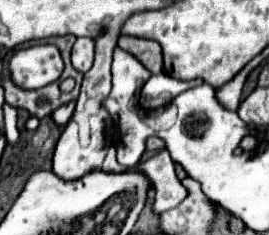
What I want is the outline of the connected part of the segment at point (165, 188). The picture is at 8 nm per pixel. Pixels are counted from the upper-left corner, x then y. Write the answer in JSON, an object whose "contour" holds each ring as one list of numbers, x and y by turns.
{"contour":[[166,149,138,163,136,169,142,169,144,173,148,173,148,177,154,183,156,197,154,197,152,211,158,211,158,215,176,207,184,199,184,187,180,185,180,179,174,173,174,161]]}

